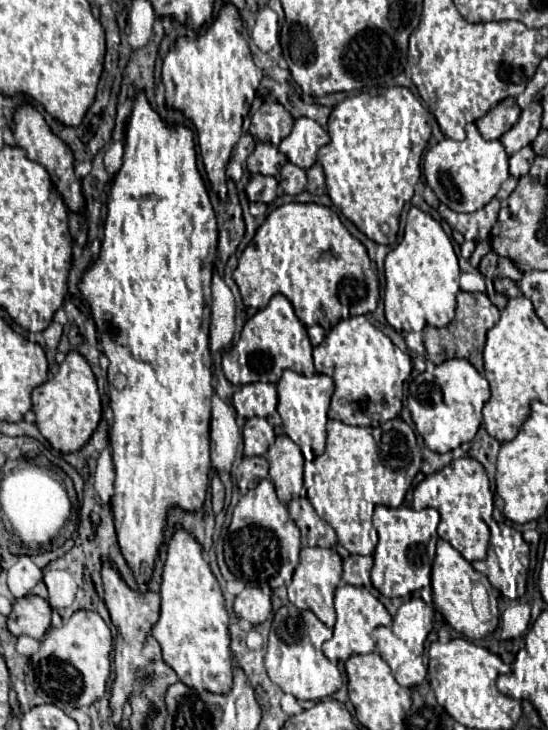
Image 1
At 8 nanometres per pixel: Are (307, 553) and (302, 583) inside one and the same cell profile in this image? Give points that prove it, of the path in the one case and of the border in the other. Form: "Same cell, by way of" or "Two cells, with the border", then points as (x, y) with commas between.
Same cell, by way of (301, 568)

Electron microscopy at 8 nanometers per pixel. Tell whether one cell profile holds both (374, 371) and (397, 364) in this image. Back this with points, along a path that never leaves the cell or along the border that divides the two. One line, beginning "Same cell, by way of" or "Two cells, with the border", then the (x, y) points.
Same cell, by way of (386, 367)

